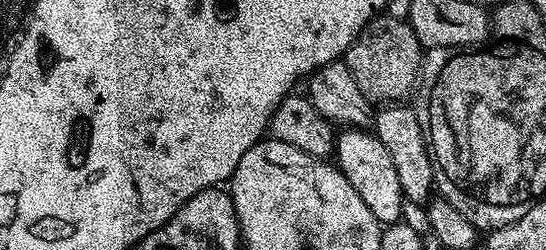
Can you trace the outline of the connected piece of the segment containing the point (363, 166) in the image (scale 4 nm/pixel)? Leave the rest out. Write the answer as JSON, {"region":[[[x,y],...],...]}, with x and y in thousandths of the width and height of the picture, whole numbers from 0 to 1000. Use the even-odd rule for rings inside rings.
{"region":[[[672,516],[623,520],[610,576],[610,636],[639,740],[654,756],[661,804],[676,820],[676,852],[683,852],[698,900],[733,888],[740,812],[734,724],[727,724],[727,676],[720,676],[720,644],[712,644],[705,580],[698,580],[685,532]]]}

